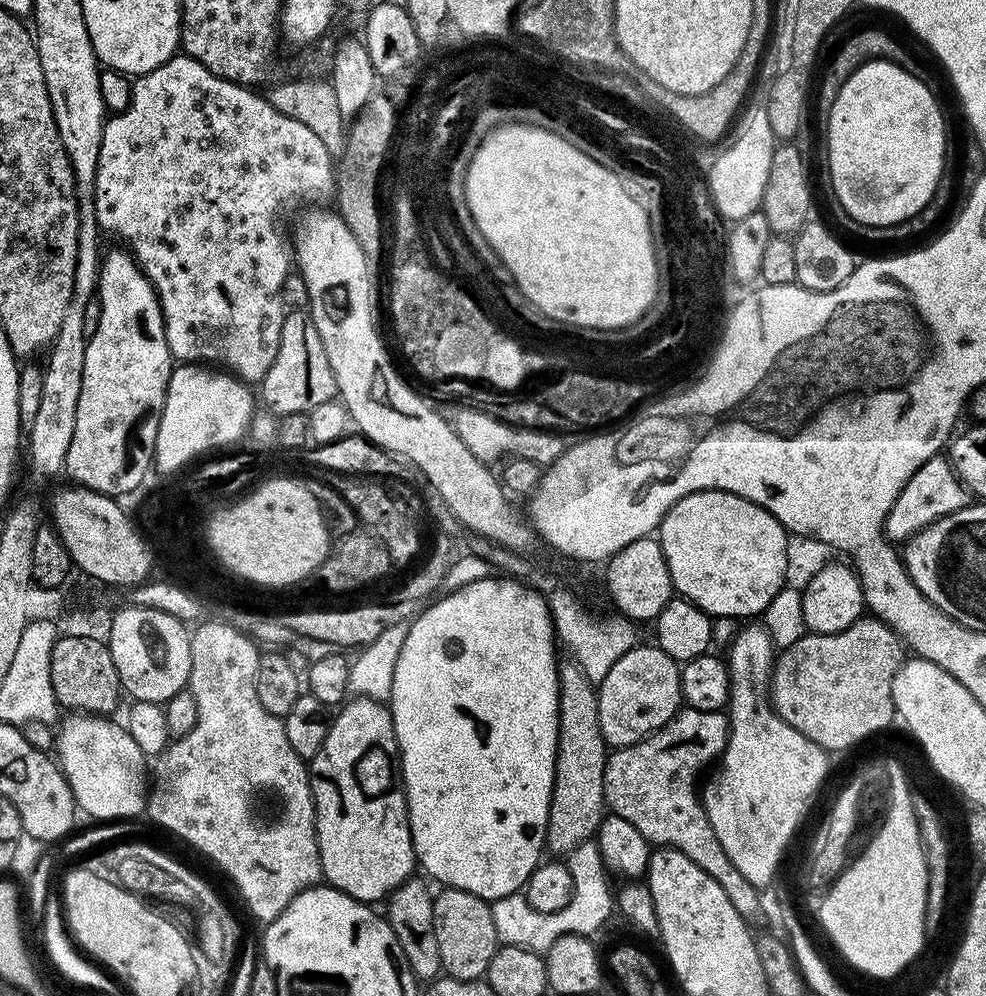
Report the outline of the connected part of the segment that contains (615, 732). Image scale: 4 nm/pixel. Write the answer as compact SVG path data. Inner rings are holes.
M637 644L614 662L596 693L598 722L609 749L636 744L674 719L682 708L680 669L679 663L656 644Z

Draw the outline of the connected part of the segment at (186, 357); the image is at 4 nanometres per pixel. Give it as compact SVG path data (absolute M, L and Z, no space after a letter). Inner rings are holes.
M177 54L171 56L162 66L145 76L137 76L140 88L131 85L131 91L136 93L136 104L131 101L125 111L128 116L124 120L116 119L116 124L108 130L108 140L112 144L104 145L104 156L112 156L112 148L116 148L116 136L132 136L132 144L120 144L120 148L132 148L132 156L124 156L124 160L98 160L96 171L96 223L105 233L113 232L120 240L125 240L132 253L132 259L140 265L146 278L156 288L156 293L164 315L166 342L172 351L172 359L176 362L215 362L234 373L245 382L260 382L270 370L275 356L278 354L280 335L286 313L285 306L280 305L280 283L288 276L288 267L294 264L294 252L290 240L284 237L284 228L280 225L280 213L291 207L296 208L302 200L324 200L336 192L336 170L334 159L327 152L318 135L309 127L279 113L274 106L268 104L263 95L256 93L251 87L235 84L224 80L221 76L213 76L212 71L193 56ZM160 80L176 80L176 89L171 92Z

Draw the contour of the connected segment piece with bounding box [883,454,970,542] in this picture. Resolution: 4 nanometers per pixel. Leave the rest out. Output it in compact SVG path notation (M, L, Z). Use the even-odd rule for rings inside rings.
M937 454L931 456L924 465L906 482L906 486L898 494L894 506L889 510L888 517L884 519L884 535L889 541L907 542L915 533L921 532L936 520L954 514L958 510L968 507L970 493L963 482L956 477L952 469L951 459Z

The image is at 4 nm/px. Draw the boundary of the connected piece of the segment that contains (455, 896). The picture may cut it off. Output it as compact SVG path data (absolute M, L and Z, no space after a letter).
M445 887L435 893L432 905L434 935L438 937L443 971L456 980L481 979L487 973L488 963L495 958L498 947L491 903L466 890Z

